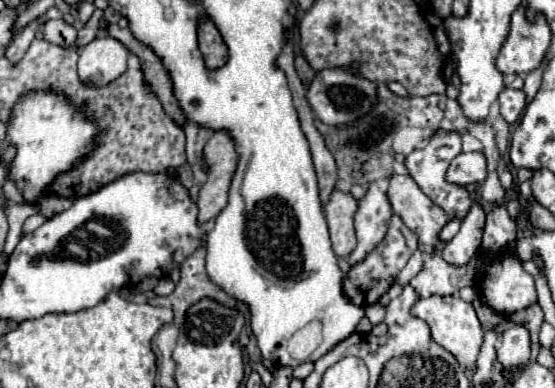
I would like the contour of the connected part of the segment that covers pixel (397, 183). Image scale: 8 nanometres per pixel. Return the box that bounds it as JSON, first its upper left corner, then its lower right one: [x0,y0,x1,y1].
[388,175,448,253]

